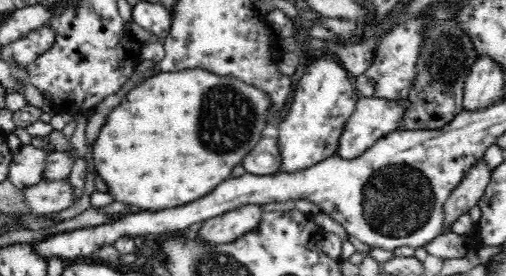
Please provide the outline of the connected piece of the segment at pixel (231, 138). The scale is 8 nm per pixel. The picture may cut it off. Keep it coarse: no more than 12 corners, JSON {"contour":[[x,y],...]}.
{"contour":[[158,72],[106,116],[93,172],[158,211],[230,177],[269,98]]}

